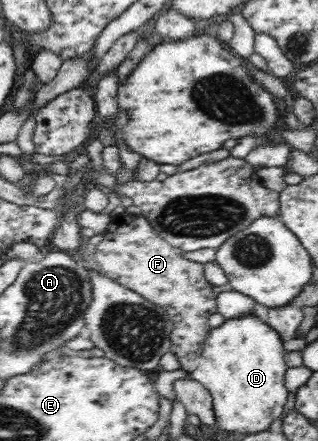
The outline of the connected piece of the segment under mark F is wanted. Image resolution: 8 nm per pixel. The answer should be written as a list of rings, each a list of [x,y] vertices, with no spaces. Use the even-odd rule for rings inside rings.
[[[127,212],[114,216],[104,236],[93,253],[98,272],[163,308],[174,324],[170,351],[178,357],[180,369],[188,373],[197,369],[211,328],[207,317],[218,312],[218,295],[205,278],[204,264],[185,259],[184,252],[162,239],[145,216]]]

